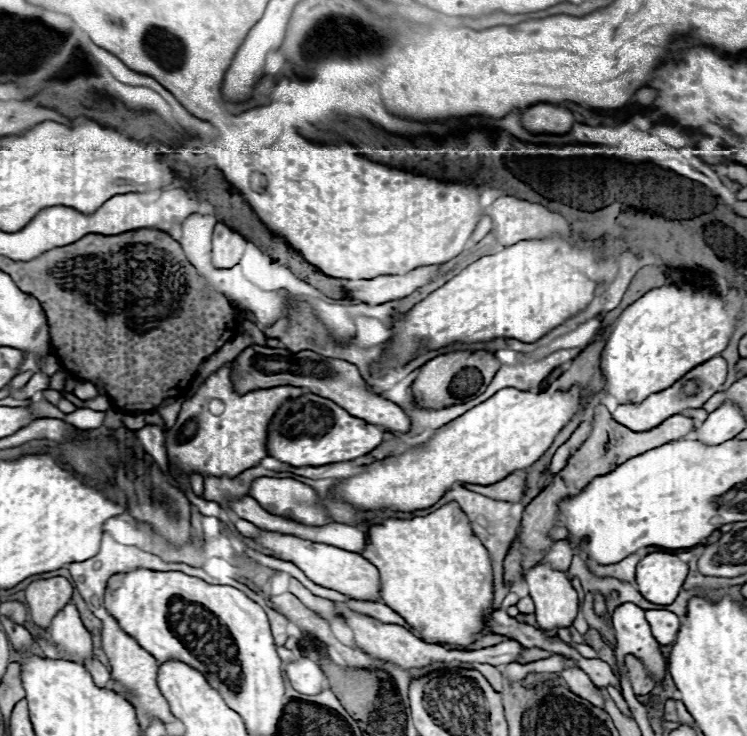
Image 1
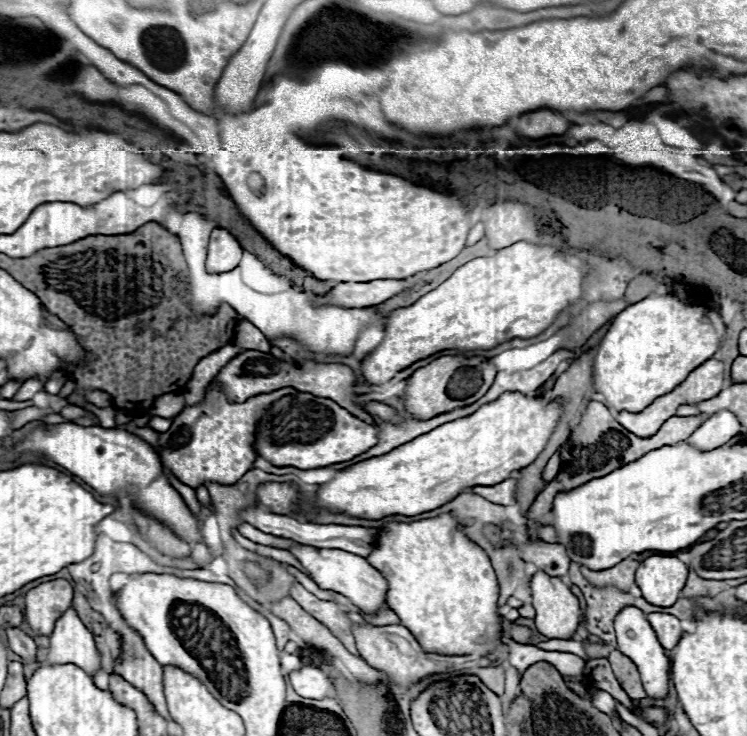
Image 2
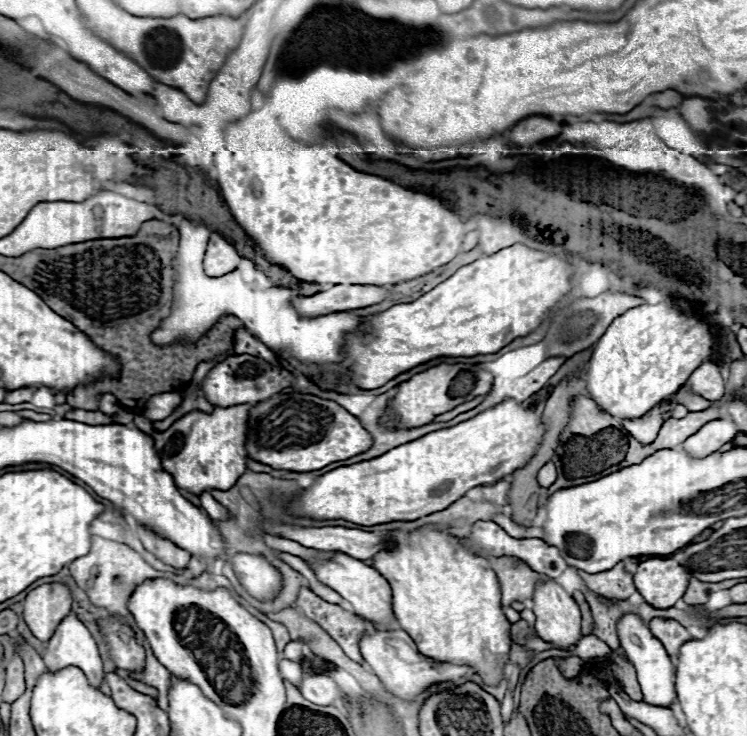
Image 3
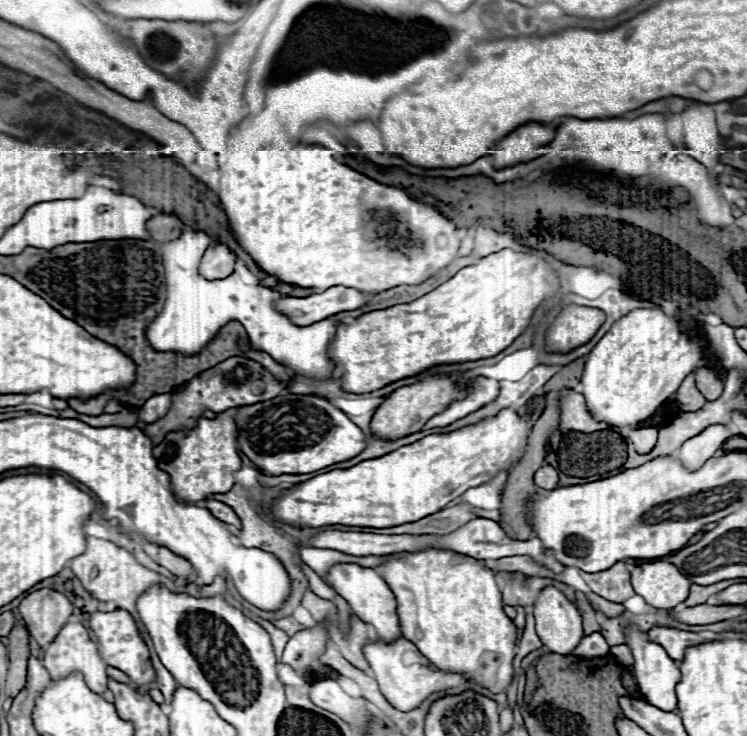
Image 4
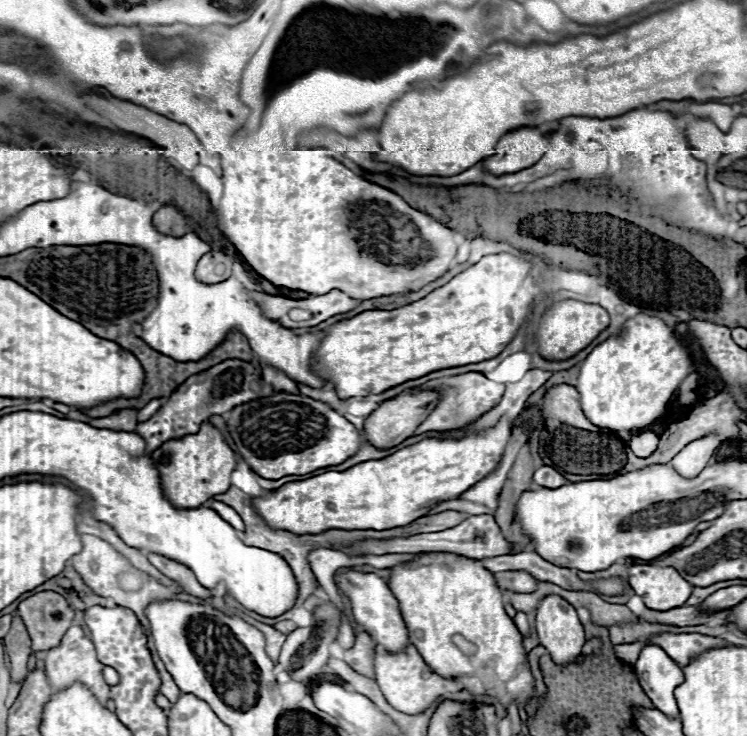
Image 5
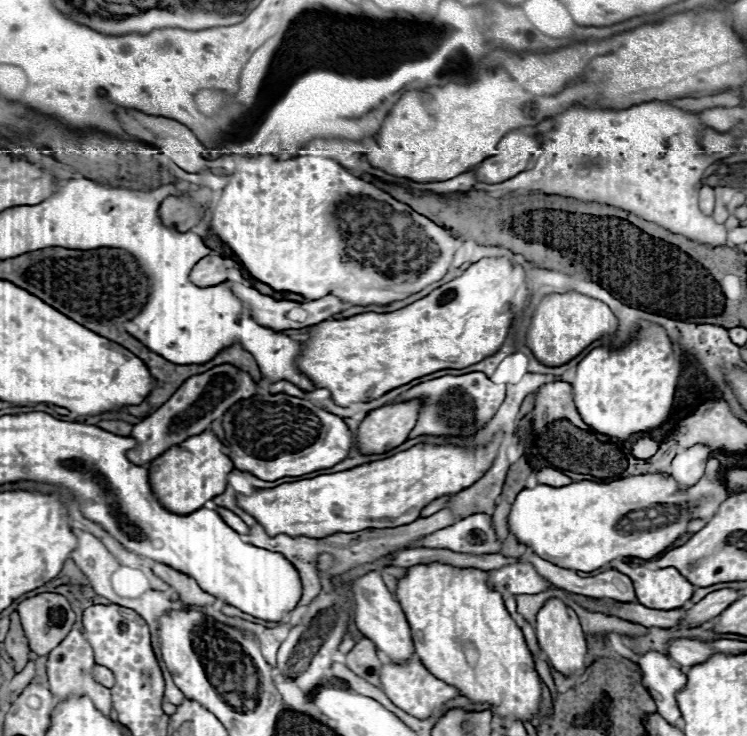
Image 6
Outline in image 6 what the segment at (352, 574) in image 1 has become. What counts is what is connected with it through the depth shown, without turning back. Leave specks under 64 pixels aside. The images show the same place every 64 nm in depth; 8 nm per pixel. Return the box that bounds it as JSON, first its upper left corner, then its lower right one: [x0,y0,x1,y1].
[352,570,414,664]

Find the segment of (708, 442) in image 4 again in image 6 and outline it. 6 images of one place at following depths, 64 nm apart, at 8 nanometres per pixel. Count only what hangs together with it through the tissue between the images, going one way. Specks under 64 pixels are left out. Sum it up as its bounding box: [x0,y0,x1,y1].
[670,446,710,488]

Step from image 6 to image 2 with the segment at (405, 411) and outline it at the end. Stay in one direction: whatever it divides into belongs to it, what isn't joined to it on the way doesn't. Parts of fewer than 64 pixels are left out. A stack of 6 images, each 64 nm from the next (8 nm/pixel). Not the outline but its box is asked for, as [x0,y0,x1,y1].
[400,356,496,420]

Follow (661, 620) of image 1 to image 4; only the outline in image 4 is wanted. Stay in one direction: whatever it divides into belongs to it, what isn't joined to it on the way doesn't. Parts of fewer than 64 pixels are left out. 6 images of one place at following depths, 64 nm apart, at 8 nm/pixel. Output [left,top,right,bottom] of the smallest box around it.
[648,628,708,662]

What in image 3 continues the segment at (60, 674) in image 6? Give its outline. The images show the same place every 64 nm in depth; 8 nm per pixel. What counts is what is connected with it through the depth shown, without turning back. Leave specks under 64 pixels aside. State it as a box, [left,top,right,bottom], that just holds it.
[42,614,104,688]

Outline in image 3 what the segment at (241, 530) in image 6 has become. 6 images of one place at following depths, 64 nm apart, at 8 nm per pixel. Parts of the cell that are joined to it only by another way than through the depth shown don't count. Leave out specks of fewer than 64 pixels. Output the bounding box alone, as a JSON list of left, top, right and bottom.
[200,492,230,520]

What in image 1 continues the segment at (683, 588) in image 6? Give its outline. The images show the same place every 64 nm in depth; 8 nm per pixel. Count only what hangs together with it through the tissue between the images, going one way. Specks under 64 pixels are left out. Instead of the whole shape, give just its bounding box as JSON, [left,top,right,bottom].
[636,552,688,604]

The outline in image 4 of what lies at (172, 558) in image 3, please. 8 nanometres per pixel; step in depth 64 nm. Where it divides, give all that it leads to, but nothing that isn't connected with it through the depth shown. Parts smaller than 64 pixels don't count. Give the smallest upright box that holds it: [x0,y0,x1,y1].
[144,542,192,578]

